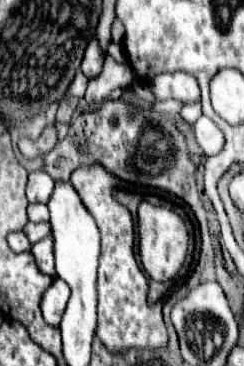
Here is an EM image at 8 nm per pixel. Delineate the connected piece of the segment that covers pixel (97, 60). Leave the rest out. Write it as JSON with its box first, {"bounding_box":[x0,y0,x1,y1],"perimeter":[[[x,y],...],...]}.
{"bounding_box":[81,36,103,78],"perimeter":[[[93,36],[91,44],[87,44],[81,70],[87,78],[95,78],[101,72],[101,68],[103,68],[103,50],[99,46],[99,40]]]}

